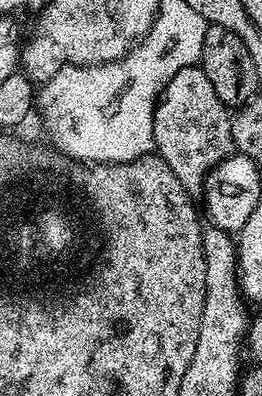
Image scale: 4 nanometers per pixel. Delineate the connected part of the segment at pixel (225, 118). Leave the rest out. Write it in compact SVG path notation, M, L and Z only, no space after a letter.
M201 68L179 71L165 85L153 109L153 147L190 191L200 190L205 176L234 152L230 110L215 95L211 79Z

